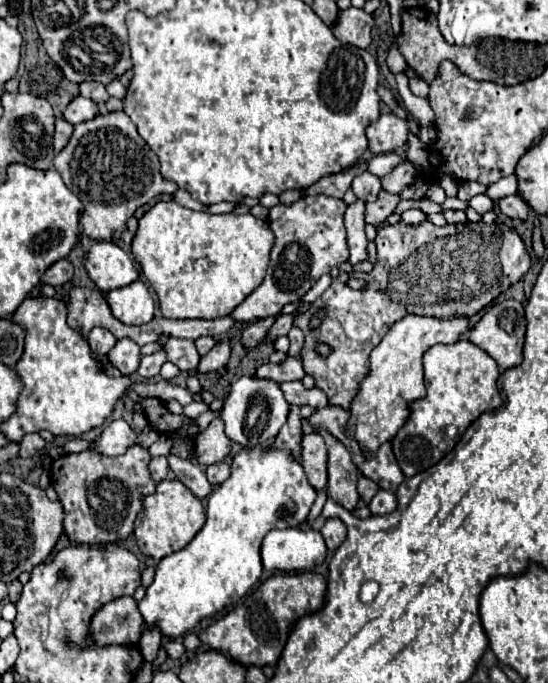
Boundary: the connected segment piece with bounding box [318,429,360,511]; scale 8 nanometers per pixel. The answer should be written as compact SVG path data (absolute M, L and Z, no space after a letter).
M318 429L318 433L324 437L328 445L328 485L326 485L328 495L344 509L354 511L360 499L356 491L356 481L360 477L360 471L354 465L348 449L338 439L334 439L324 429Z

